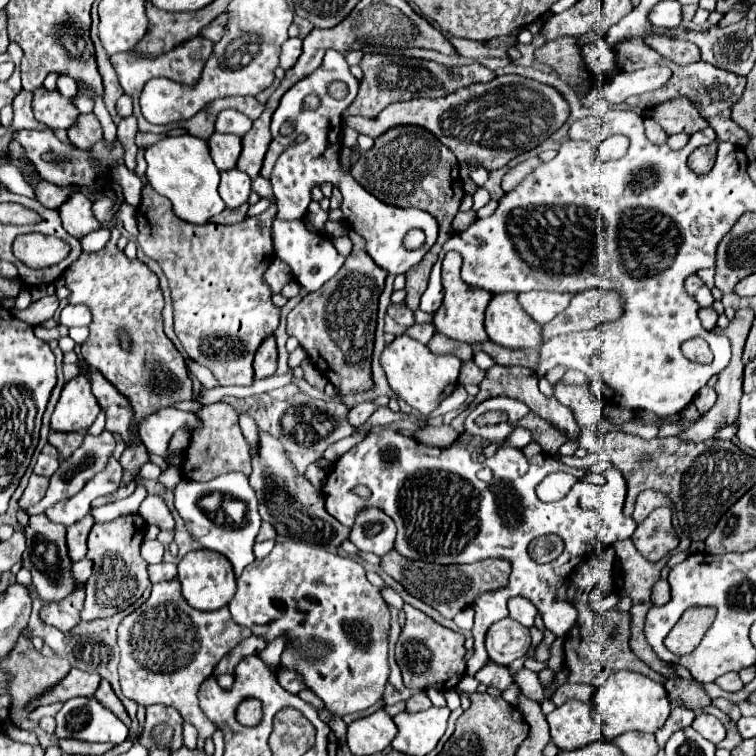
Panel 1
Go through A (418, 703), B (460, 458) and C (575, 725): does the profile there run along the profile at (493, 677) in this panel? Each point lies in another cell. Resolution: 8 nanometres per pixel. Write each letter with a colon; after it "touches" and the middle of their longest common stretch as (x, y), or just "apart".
A: apart
B: touches (482, 667)
C: apart

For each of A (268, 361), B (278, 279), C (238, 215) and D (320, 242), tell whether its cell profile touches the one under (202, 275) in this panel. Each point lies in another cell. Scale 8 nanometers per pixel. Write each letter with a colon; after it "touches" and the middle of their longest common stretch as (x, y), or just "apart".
A: touches (254, 355)
B: touches (265, 280)
C: touches (228, 224)
D: touches (271, 237)

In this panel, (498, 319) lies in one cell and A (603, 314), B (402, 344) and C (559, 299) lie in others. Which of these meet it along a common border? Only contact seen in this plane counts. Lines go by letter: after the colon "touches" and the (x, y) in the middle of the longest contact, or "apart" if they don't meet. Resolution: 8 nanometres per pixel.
A: touches (542, 333)
B: apart
C: touches (527, 312)

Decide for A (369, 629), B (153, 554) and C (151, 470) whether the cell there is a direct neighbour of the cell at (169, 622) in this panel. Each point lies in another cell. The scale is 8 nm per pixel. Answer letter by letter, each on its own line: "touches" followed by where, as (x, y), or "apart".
A: touches (236, 621)
B: apart
C: apart

